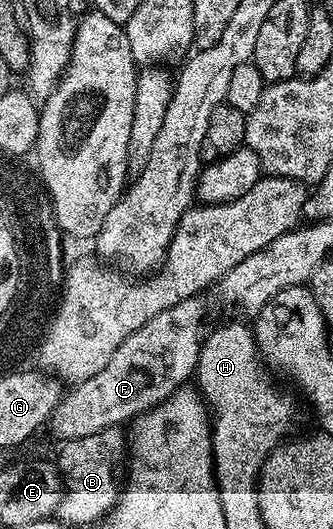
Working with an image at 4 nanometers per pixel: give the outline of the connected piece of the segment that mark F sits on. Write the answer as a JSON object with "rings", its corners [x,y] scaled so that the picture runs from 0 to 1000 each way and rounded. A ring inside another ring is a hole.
{"rings":[[[607,561],[556,565],[420,614],[420,622],[324,675],[324,690],[300,698],[288,713],[219,726],[189,745],[150,784],[144,815],[174,834],[276,826],[276,819],[300,819],[327,807],[387,802],[411,784],[435,784],[489,762],[595,699],[595,669],[613,639],[607,609],[619,603],[613,567]]]}

